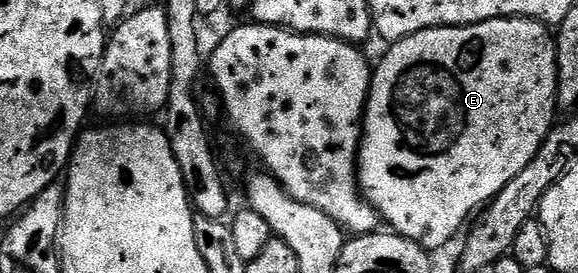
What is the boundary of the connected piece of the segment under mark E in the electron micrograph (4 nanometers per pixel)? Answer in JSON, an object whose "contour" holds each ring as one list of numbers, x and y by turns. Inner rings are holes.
{"contour":[[507,16,501,20,487,20,455,28,427,28,395,41,389,48,392,49,381,58,380,65,375,65,372,87,368,90,368,104,364,108,358,157,358,188,368,207,373,208,381,221,397,236,405,236,429,250,444,248,455,238,456,231,463,226,464,219,472,211,475,213,487,206,500,193,502,186,506,186,506,182,518,178,518,174,530,166,534,154,538,154,542,142,554,126,558,113,556,42,549,25,541,24,539,20,524,20,521,16]]}

